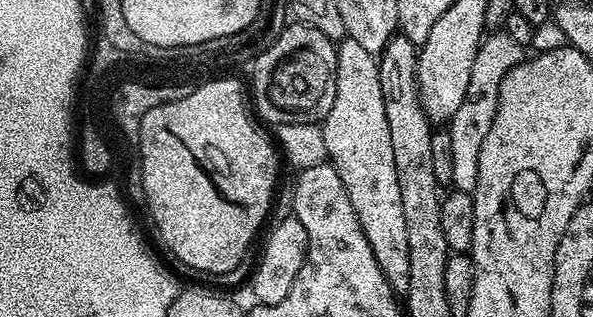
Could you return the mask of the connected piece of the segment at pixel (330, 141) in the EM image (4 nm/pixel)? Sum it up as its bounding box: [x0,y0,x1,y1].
[320,37,410,293]

